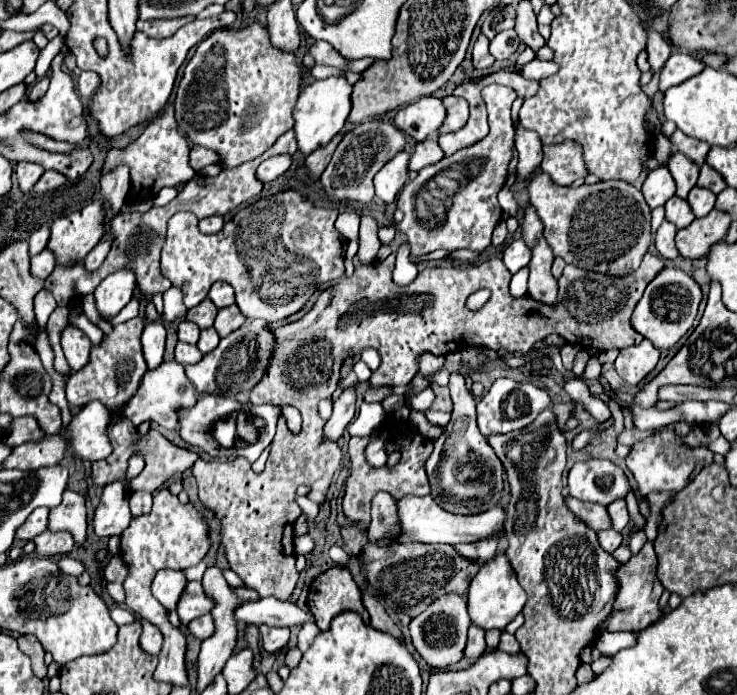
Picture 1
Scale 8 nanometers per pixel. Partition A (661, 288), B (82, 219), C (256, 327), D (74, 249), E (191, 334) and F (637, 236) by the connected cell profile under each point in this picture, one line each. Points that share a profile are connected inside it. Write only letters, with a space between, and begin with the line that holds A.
A
B D
C
E
F

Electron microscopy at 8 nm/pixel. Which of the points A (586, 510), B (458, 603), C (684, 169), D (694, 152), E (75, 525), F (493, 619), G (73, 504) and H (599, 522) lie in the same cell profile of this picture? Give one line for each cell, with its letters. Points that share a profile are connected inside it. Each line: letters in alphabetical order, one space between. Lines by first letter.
A H
B
C
D
E G
F

